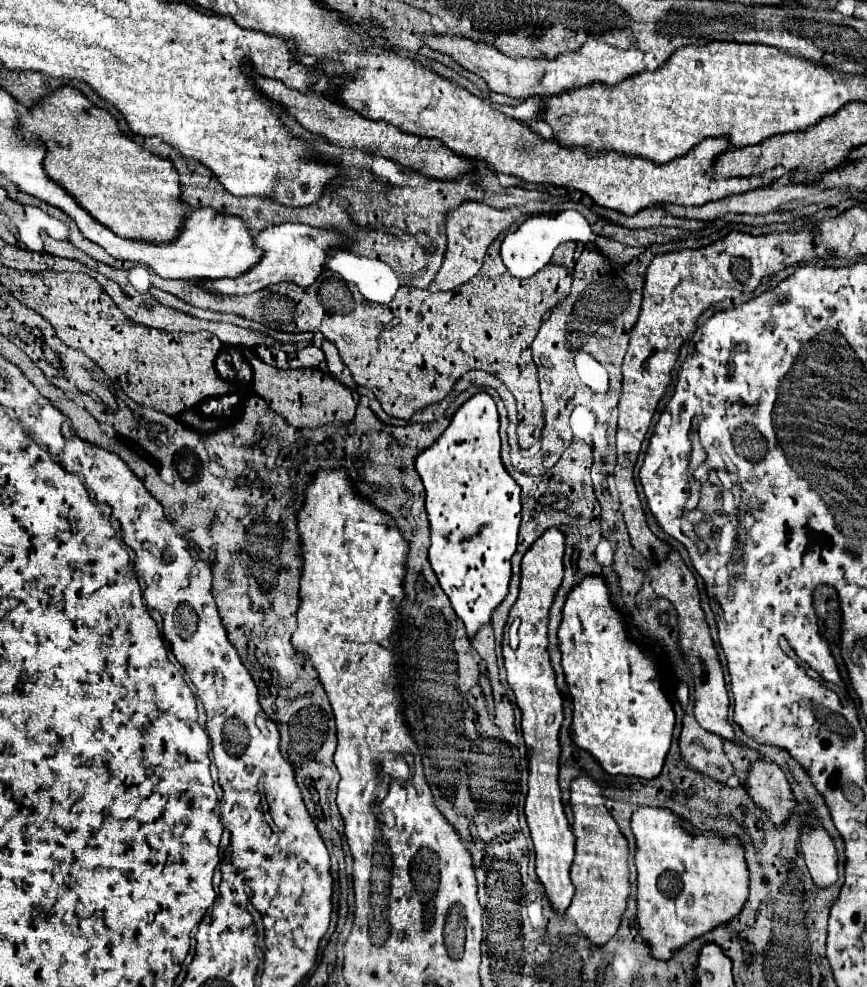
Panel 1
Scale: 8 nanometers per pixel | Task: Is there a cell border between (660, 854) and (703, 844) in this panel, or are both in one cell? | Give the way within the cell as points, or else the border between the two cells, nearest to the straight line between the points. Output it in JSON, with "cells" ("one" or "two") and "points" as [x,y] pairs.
{"cells":"one","points":[[699,849]]}

